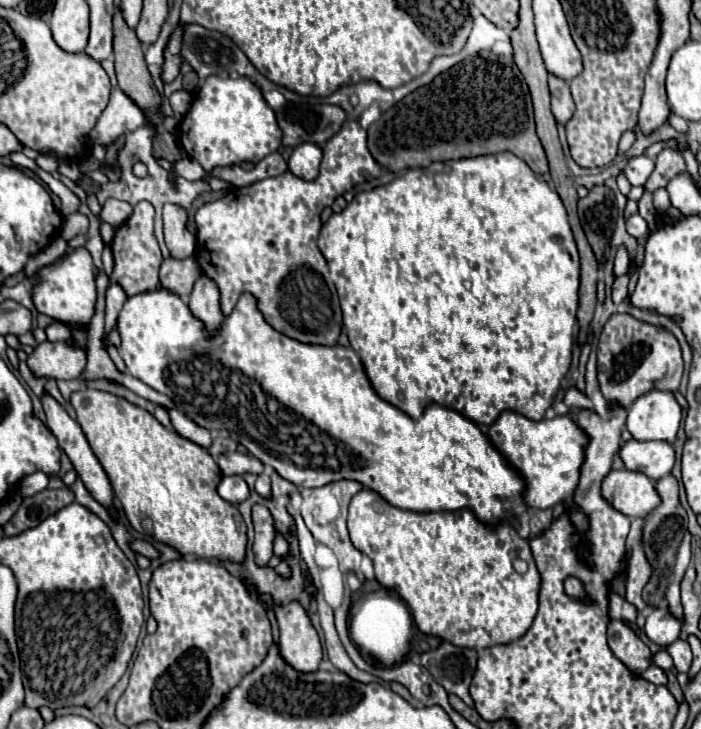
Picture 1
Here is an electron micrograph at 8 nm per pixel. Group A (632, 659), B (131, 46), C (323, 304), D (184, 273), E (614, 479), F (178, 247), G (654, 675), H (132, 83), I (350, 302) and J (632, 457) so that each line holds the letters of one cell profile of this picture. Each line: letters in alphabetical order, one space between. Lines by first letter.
A
B H
C
D
E
F
G
I
J

